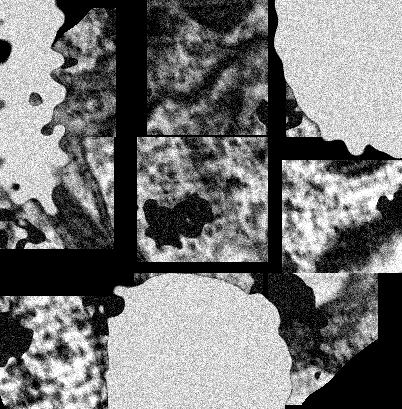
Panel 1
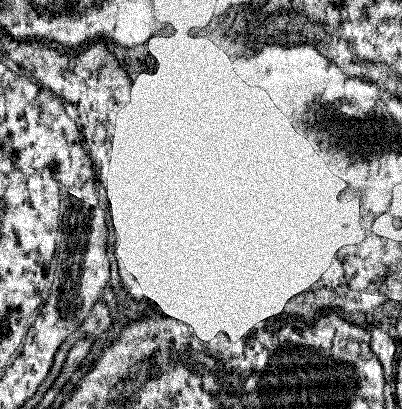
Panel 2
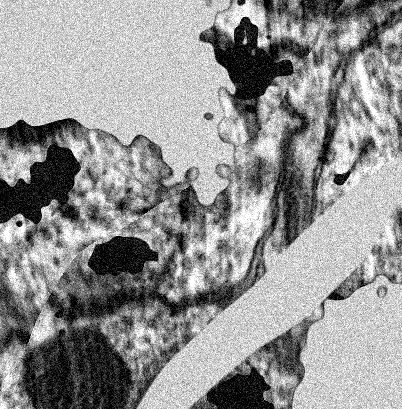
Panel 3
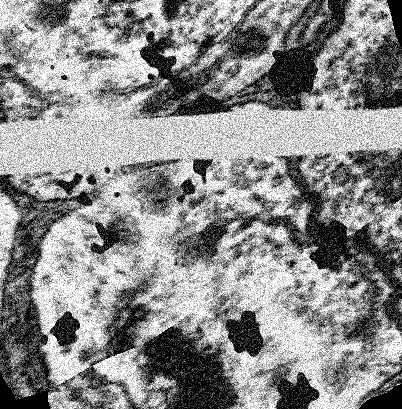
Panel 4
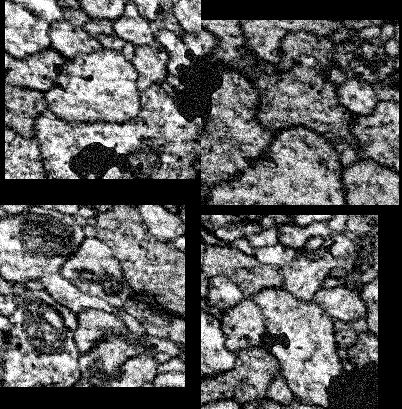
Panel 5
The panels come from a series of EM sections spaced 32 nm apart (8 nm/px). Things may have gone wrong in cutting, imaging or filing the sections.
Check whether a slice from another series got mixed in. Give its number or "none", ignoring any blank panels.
5

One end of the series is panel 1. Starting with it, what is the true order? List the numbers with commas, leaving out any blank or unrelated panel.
1, 2, 3, 4

